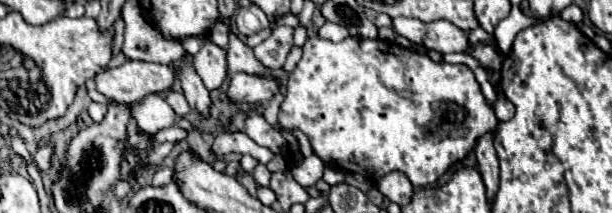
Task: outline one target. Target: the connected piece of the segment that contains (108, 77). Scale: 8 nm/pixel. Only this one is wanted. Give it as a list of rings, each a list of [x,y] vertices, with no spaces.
[[[127,60],[123,66],[109,68],[95,78],[97,90],[101,94],[105,94],[107,98],[113,98],[117,102],[125,102],[125,104],[139,102],[147,94],[169,92],[169,90],[173,90],[175,80],[177,80],[177,68],[173,68],[173,66],[163,66],[163,64],[153,64],[153,62],[133,62],[133,60]]]

